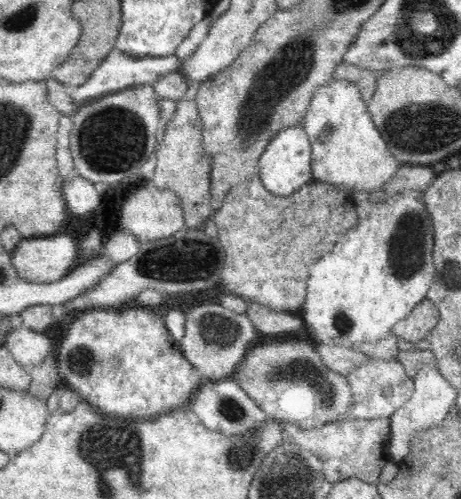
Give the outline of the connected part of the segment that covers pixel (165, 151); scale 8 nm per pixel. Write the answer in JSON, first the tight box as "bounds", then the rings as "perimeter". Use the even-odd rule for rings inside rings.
{"bounds":[152,99,215,230],"perimeter":[[[181,99],[173,119],[167,123],[159,149],[155,151],[157,159],[152,182],[157,190],[169,190],[177,194],[183,208],[186,229],[197,230],[215,215],[211,206],[211,158],[202,151],[203,122],[199,117],[196,100]]]}

